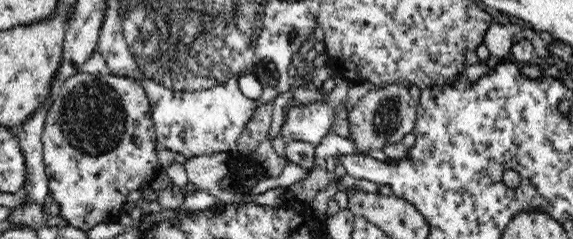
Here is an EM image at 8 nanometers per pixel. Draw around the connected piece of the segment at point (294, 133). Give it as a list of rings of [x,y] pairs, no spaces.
[[[336,78],[334,90],[321,101],[308,104],[293,103],[284,114],[280,134],[285,140],[307,141],[316,148],[322,146],[323,137],[332,131],[335,109],[347,97],[346,82]]]

